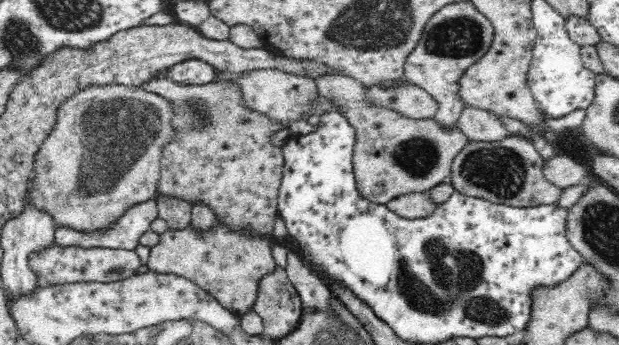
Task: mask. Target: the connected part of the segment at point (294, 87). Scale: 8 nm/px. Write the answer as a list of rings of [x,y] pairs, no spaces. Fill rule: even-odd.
[[[273,68],[236,74],[219,73],[218,77],[224,77],[224,81],[236,83],[240,87],[246,107],[264,113],[270,116],[270,119],[274,119],[274,121],[284,123],[286,128],[289,128],[293,122],[301,120],[313,107],[318,96],[316,80],[307,78],[307,76],[297,76],[297,74],[273,70]]]

